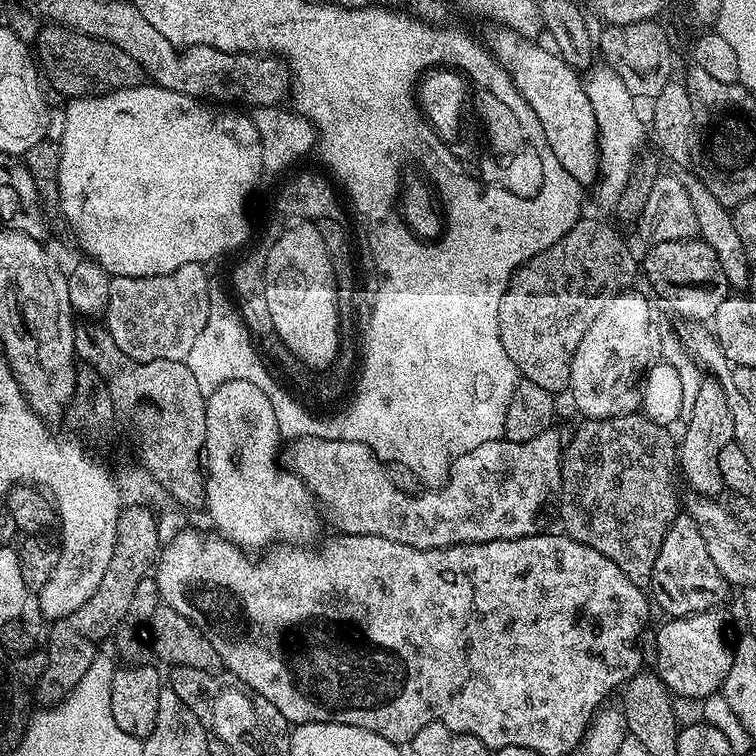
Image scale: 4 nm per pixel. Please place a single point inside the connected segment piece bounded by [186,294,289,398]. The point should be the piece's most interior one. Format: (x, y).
(225, 351)

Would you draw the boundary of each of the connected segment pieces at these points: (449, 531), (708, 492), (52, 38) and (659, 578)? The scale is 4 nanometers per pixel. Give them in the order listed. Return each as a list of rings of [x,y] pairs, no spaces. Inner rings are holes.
[[[555,427],[547,428],[538,434],[538,438],[530,438],[530,442],[510,442],[503,438],[482,442],[482,446],[474,446],[474,450],[462,452],[453,459],[450,475],[438,490],[424,490],[415,495],[408,495],[394,486],[386,474],[385,461],[362,446],[362,442],[304,436],[287,445],[286,464],[295,476],[302,478],[316,497],[317,505],[336,519],[341,533],[349,536],[390,538],[390,542],[402,542],[415,548],[449,548],[455,544],[517,540],[537,531],[540,507],[547,502],[551,492],[553,495],[554,485],[560,479],[562,439],[556,431]]]
[[[708,379],[697,386],[693,396],[691,393],[683,421],[684,437],[678,440],[679,471],[684,471],[685,480],[700,498],[716,498],[719,492],[725,491],[722,473],[718,471],[718,453],[722,446],[734,441],[734,417],[730,414],[730,402],[726,402],[726,392],[719,380]]]
[[[44,26],[36,36],[34,43],[34,56],[43,79],[56,92],[61,92],[64,98],[79,98],[82,96],[104,96],[107,92],[117,92],[127,88],[137,88],[145,83],[146,77],[142,66],[126,54],[118,46],[105,40],[95,40],[76,32],[73,28],[59,26]]]
[[[678,514],[670,522],[658,558],[654,558],[650,587],[655,607],[657,604],[668,618],[719,609],[719,604],[727,598],[730,585],[718,566],[714,566],[714,558],[710,558],[710,550],[706,550],[706,538],[702,538],[702,530],[692,516]]]

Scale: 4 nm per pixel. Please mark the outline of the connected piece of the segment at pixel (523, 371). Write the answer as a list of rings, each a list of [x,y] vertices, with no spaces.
[[[577,220],[575,226],[554,246],[539,252],[512,275],[508,289],[502,294],[502,302],[498,306],[498,334],[506,354],[510,354],[510,362],[520,372],[521,377],[553,394],[569,391],[571,362],[574,352],[582,342],[582,336],[594,322],[594,318],[603,312],[606,304],[615,295],[629,287],[632,275],[638,272],[638,260],[632,257],[628,244],[608,224],[600,220]]]

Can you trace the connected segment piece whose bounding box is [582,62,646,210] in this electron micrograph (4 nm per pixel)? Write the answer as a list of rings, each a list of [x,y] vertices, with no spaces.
[[[593,63],[582,81],[586,98],[590,98],[590,106],[594,106],[596,138],[600,150],[600,174],[594,185],[596,200],[600,204],[605,204],[608,210],[612,210],[615,209],[616,200],[630,177],[632,164],[645,147],[643,144],[646,124],[645,121],[644,124],[640,121],[640,116],[636,113],[637,97],[633,96],[630,90],[626,90],[622,78],[614,74],[609,64]]]

